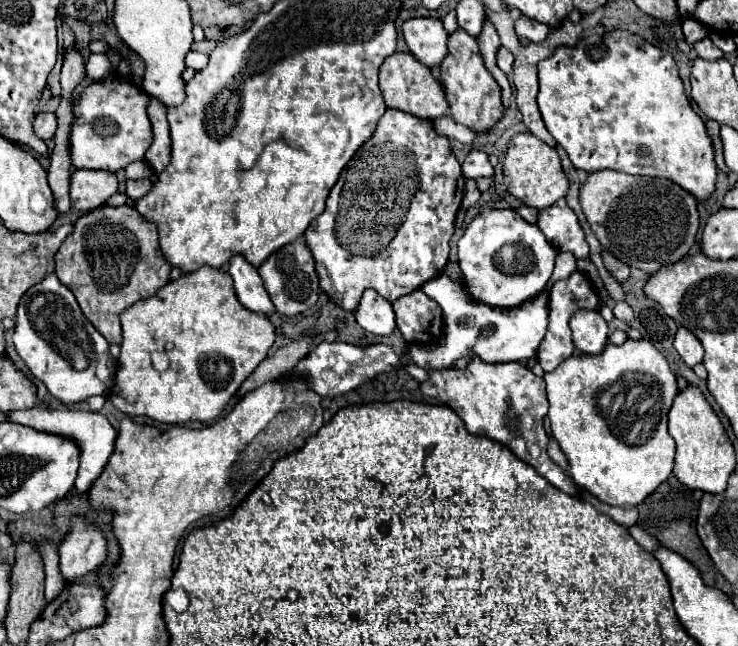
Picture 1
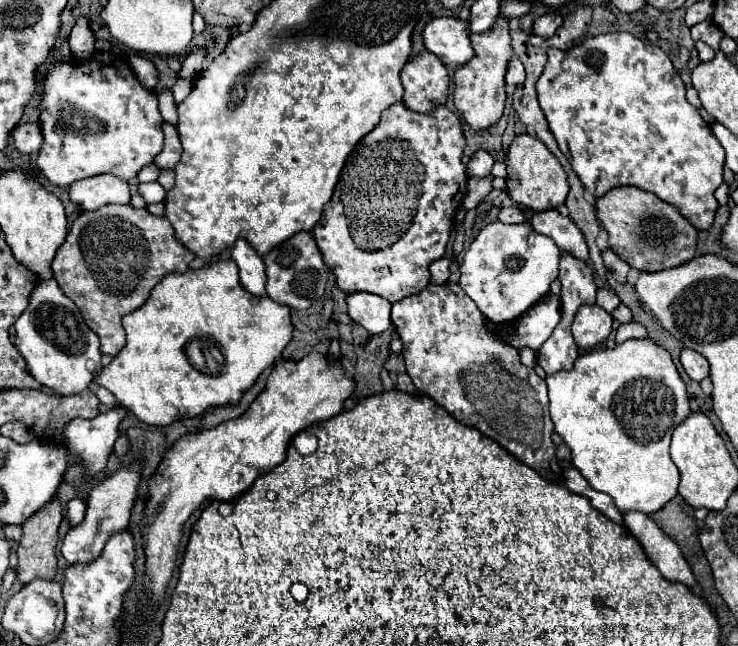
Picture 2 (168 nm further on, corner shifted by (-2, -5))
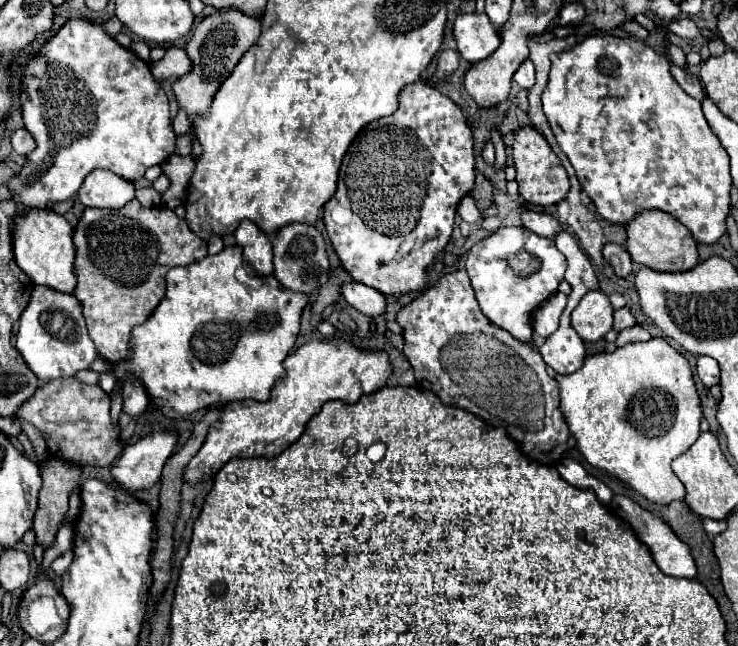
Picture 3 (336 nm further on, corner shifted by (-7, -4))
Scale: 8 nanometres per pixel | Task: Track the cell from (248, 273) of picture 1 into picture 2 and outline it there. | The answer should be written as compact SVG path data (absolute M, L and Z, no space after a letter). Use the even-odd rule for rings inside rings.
M238 239L232 247L232 259L240 267L240 281L250 291L252 295L266 295L264 285L266 285L266 267L262 257L246 243L244 239Z

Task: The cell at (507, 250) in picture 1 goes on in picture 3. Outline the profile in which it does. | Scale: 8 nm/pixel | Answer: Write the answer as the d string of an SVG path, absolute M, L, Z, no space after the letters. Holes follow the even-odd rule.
M523 226L499 228L469 250L467 272L483 314L493 324L509 330L519 342L537 350L533 344L531 312L553 292L557 292L565 272L565 258L557 250L555 240L541 238Z

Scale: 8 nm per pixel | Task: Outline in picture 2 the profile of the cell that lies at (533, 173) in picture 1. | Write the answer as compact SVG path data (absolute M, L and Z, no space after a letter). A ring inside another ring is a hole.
M516 135L516 139L512 141L510 149L508 149L508 195L524 207L530 207L532 211L546 211L546 209L554 209L560 203L564 203L566 195L568 195L568 181L566 181L566 173L560 165L560 161L550 155L550 151L546 149L546 145L532 135Z

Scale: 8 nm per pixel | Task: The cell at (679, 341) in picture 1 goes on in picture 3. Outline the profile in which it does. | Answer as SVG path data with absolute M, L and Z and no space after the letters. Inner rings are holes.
M699 356L697 358L697 376L701 378L705 388L711 388L719 384L719 366L713 358L709 356Z

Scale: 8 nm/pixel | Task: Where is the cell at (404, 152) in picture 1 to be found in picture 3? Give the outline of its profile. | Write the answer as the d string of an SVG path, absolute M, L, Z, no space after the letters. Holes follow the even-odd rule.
M419 80L403 88L395 114L367 124L349 146L337 192L323 208L325 230L355 282L399 298L427 286L429 266L451 238L457 204L473 186L473 134L461 108Z

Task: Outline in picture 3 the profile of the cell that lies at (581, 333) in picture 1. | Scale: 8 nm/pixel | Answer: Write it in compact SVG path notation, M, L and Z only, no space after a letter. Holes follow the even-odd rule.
M601 290L589 292L571 314L573 328L587 342L597 342L613 328L613 306Z

